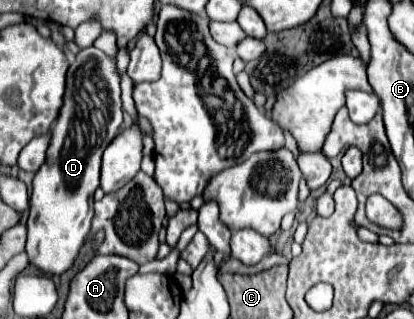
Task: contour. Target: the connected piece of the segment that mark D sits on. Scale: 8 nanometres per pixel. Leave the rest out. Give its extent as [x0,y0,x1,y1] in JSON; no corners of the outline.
[27,47,123,275]

